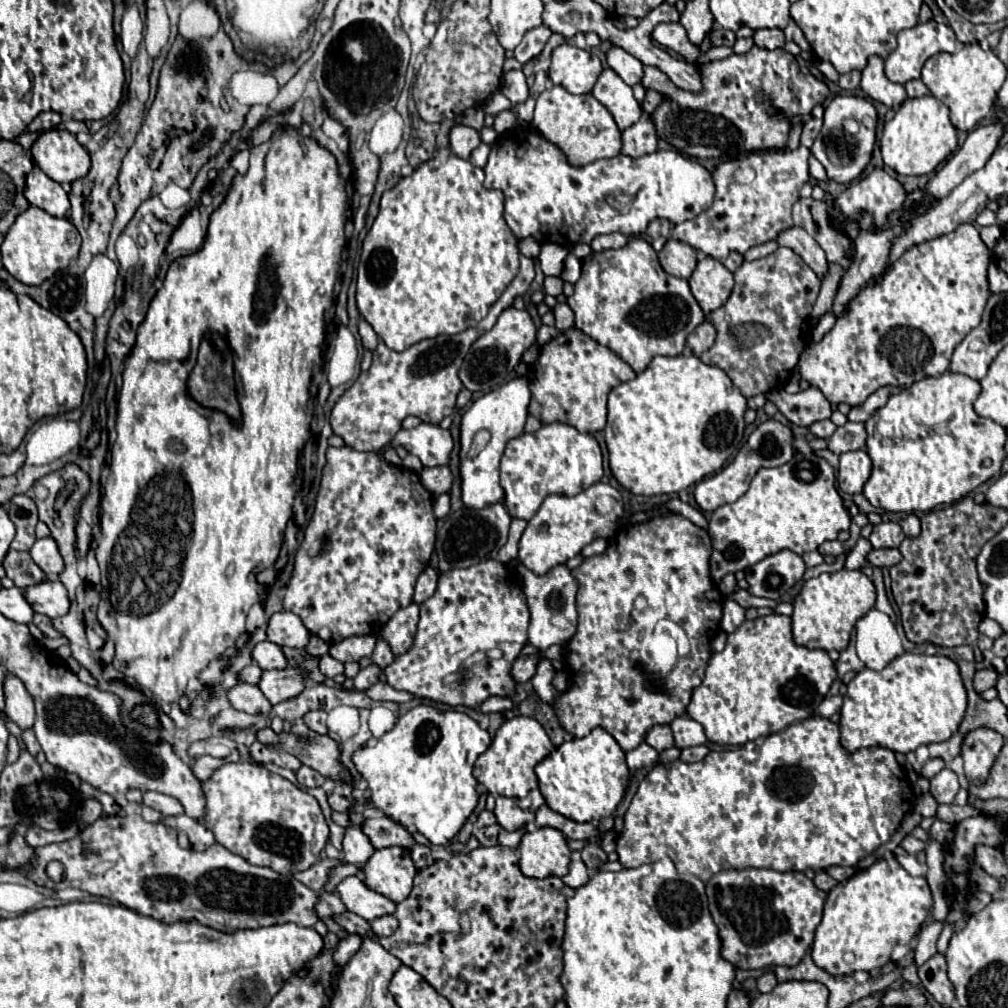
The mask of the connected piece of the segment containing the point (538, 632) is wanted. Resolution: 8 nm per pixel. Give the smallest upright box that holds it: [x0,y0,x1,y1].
[517,566,579,652]

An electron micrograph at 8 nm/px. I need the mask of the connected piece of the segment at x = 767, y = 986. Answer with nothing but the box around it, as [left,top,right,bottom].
[757,972,777,992]

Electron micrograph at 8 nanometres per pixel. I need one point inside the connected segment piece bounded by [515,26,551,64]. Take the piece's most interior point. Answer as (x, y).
(534, 41)

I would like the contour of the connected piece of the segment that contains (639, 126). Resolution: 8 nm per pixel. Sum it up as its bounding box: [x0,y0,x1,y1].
[621,112,659,158]

